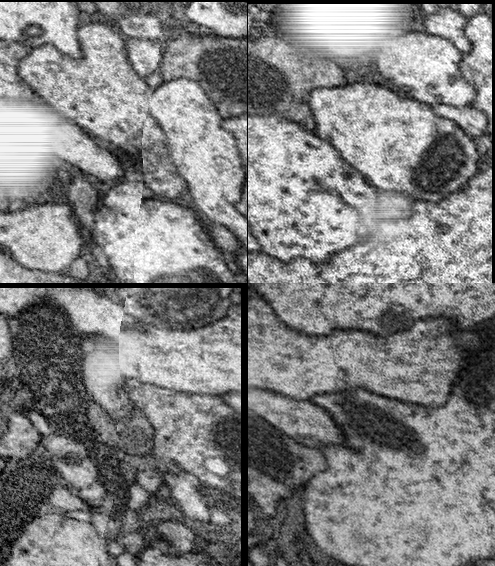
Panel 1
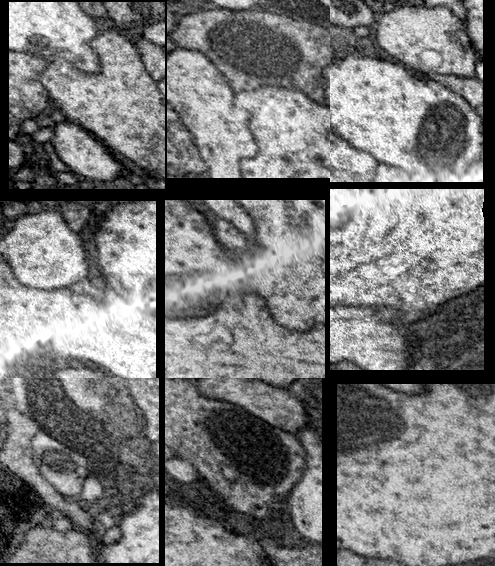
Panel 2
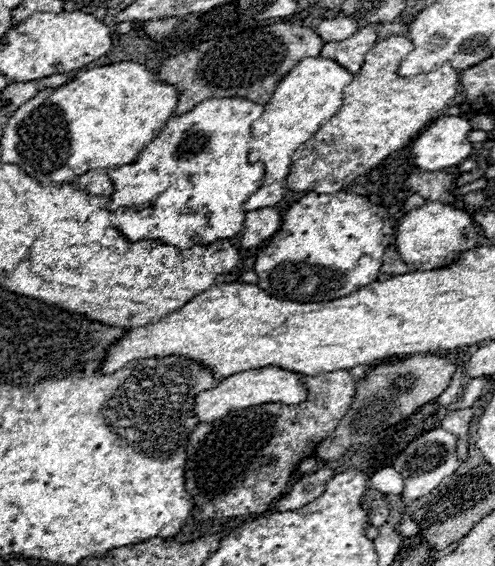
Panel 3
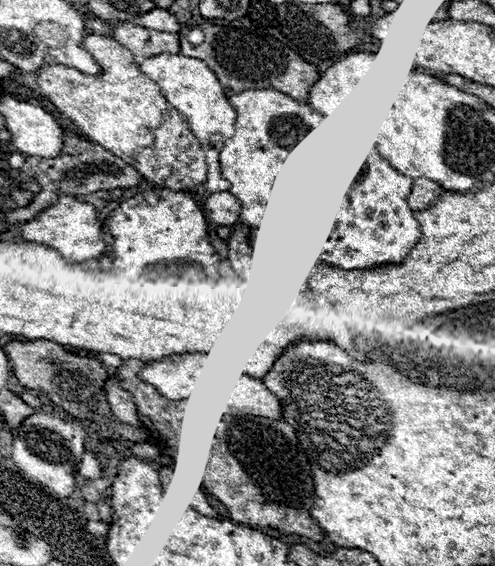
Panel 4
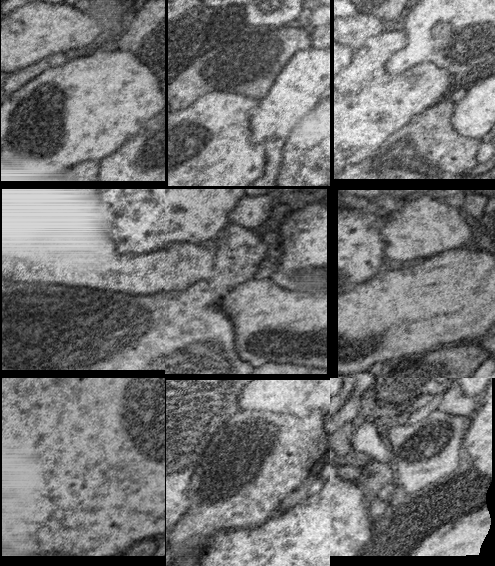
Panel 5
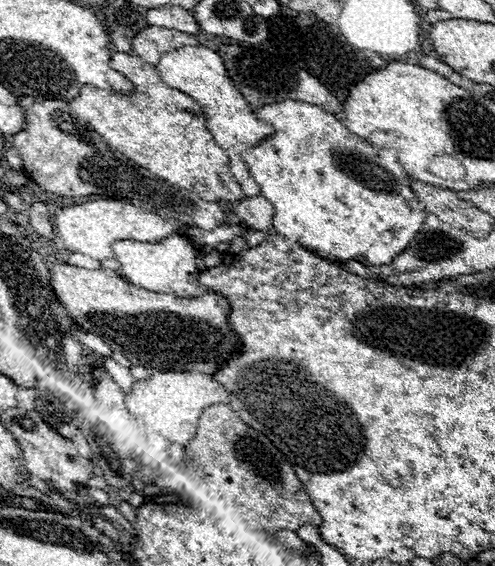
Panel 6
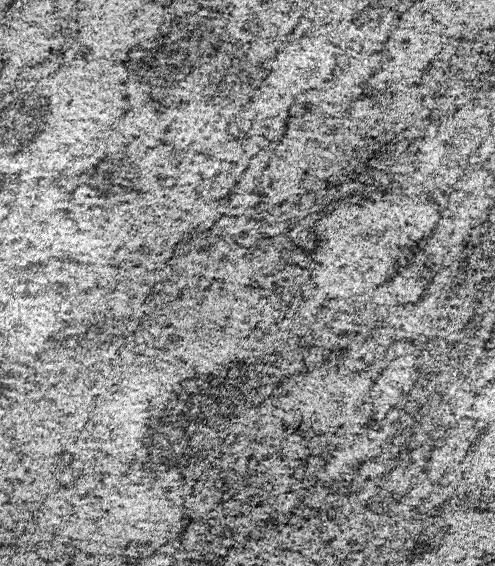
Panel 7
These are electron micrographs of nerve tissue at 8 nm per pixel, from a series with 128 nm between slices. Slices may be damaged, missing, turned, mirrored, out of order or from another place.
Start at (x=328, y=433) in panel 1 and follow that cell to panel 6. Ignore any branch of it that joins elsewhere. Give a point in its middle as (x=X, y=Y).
(x=172, y=402)

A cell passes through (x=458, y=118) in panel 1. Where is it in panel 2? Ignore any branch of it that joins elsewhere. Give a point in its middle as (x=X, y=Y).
(x=474, y=94)

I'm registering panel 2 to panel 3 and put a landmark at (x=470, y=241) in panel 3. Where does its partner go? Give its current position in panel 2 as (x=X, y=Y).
(x=20, y=251)

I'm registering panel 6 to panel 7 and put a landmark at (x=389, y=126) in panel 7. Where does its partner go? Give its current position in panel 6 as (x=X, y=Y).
(x=112, y=131)

